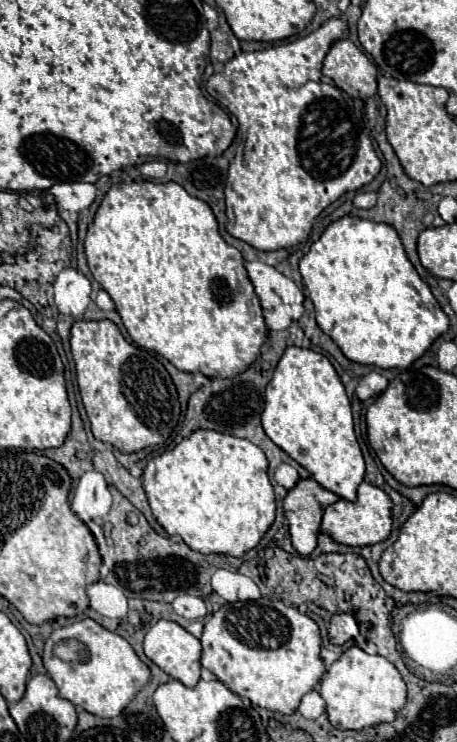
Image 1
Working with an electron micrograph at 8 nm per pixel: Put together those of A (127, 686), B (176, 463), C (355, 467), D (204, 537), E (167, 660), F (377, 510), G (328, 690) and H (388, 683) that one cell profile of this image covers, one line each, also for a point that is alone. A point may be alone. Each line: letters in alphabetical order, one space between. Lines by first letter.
A
B D
C
E
F
G H

